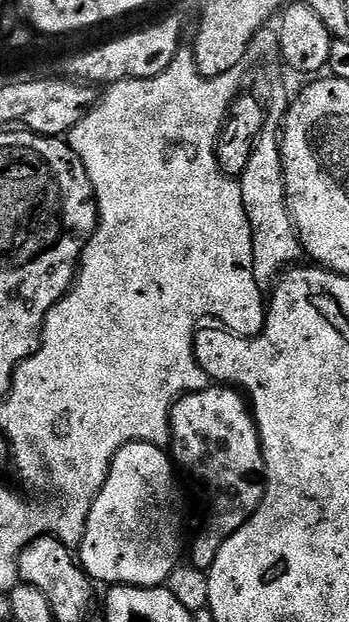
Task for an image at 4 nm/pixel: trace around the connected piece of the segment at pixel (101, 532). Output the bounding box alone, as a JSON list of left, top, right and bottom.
[77,443,185,587]

